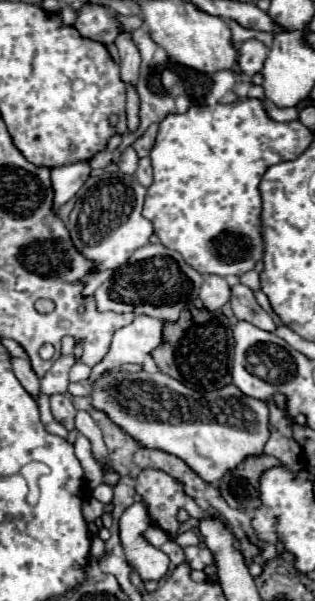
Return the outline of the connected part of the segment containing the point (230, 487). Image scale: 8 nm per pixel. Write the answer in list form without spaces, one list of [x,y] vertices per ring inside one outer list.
[[[268,454],[260,456],[248,456],[240,466],[224,474],[220,480],[222,484],[222,496],[232,508],[240,510],[252,510],[260,506],[260,494],[258,494],[258,478],[264,470],[276,466],[278,460]]]

